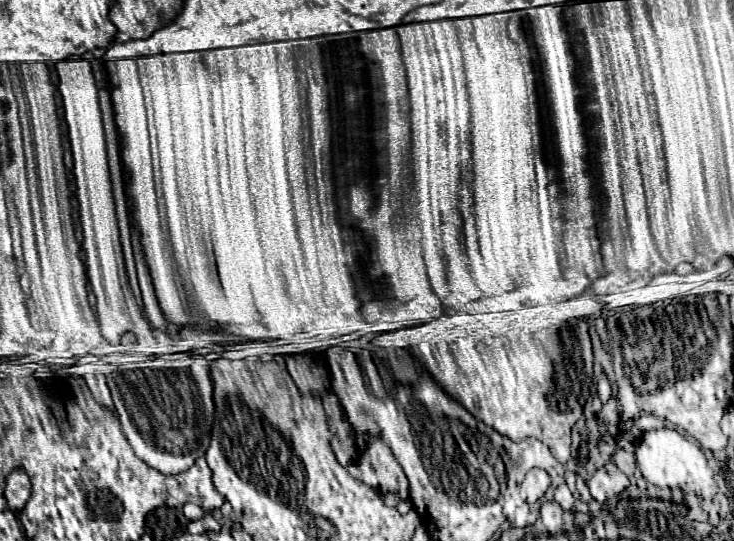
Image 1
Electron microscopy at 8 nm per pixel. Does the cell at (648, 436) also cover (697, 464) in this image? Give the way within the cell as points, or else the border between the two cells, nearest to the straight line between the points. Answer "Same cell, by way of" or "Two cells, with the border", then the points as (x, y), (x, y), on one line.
Same cell, by way of (673, 447)

